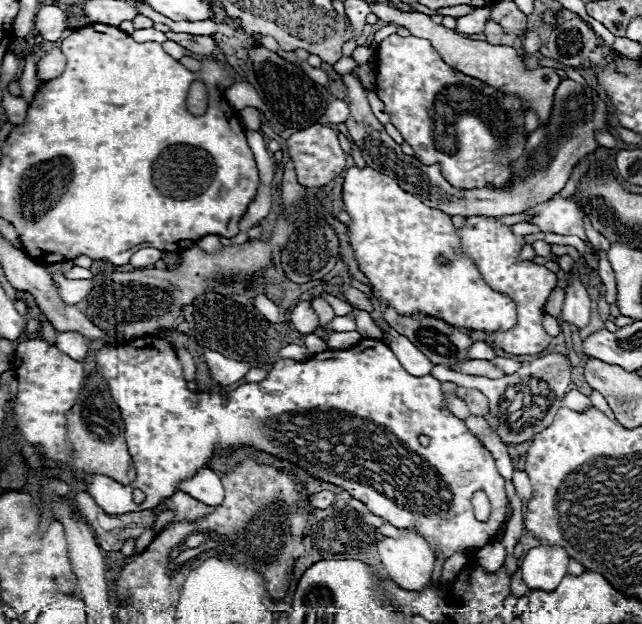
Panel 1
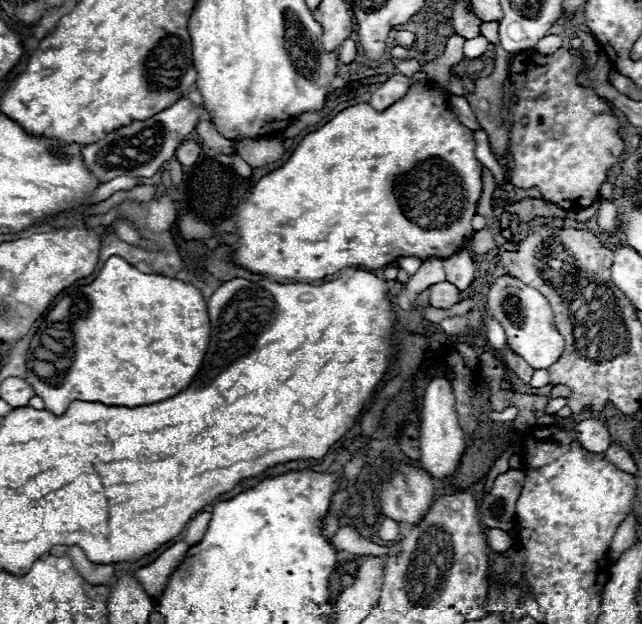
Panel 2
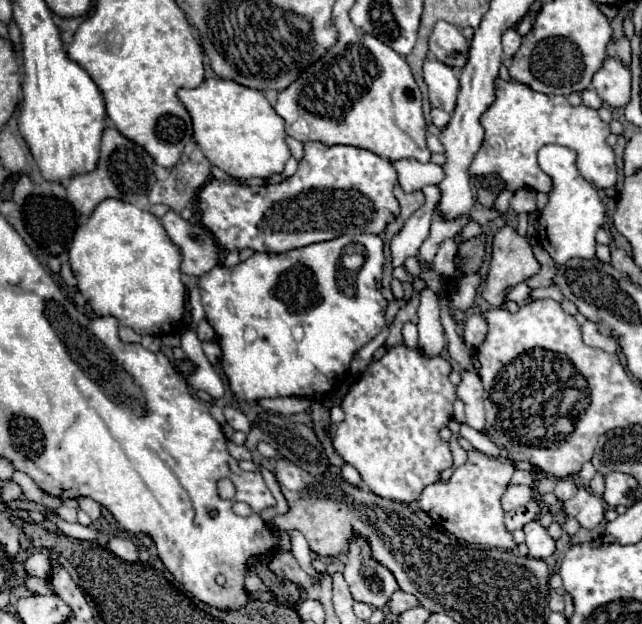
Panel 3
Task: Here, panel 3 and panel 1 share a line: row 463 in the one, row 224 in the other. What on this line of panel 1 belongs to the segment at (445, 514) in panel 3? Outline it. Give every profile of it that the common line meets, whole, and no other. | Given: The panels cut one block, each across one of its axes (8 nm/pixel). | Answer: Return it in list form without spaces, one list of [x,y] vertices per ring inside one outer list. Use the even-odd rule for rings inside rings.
[[[470,216],[466,224],[458,230],[458,234],[460,234],[464,254],[468,254],[476,262],[478,270],[484,274],[484,280],[494,290],[508,294],[516,302],[516,308],[518,308],[518,324],[506,332],[492,332],[488,336],[488,342],[494,348],[502,348],[504,352],[510,352],[510,354],[542,352],[552,340],[552,336],[546,334],[546,330],[542,328],[542,314],[544,314],[544,304],[546,304],[548,294],[556,288],[556,274],[550,272],[546,266],[536,264],[532,260],[518,262],[522,236],[514,236],[506,224],[492,222],[482,216]]]

